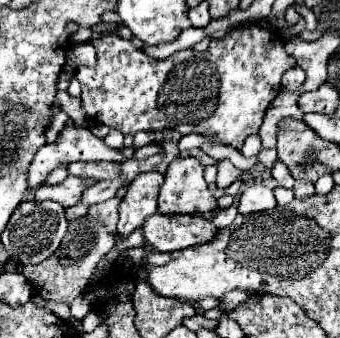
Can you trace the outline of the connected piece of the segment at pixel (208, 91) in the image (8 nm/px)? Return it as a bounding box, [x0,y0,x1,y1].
[78,24,296,150]

